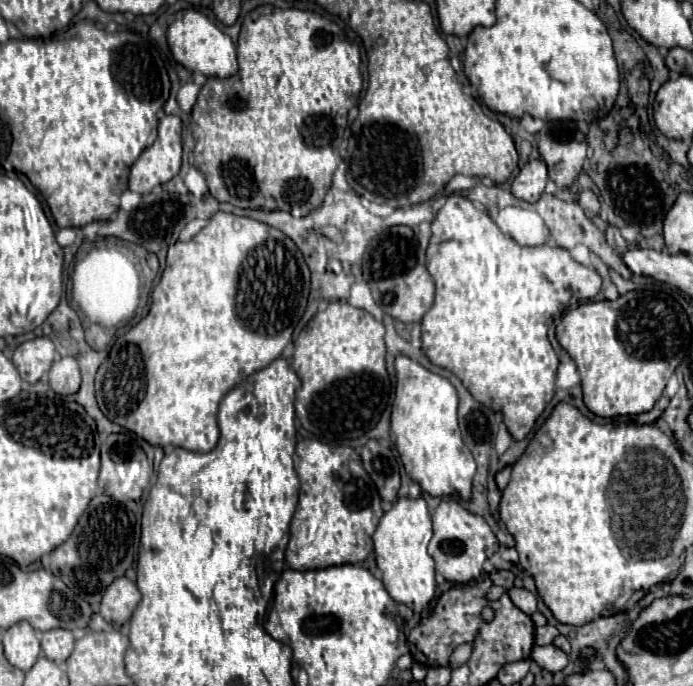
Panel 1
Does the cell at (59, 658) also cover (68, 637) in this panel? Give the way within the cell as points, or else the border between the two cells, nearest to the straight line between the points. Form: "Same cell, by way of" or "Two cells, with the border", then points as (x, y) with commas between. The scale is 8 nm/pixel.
Same cell, by way of (60, 657)

